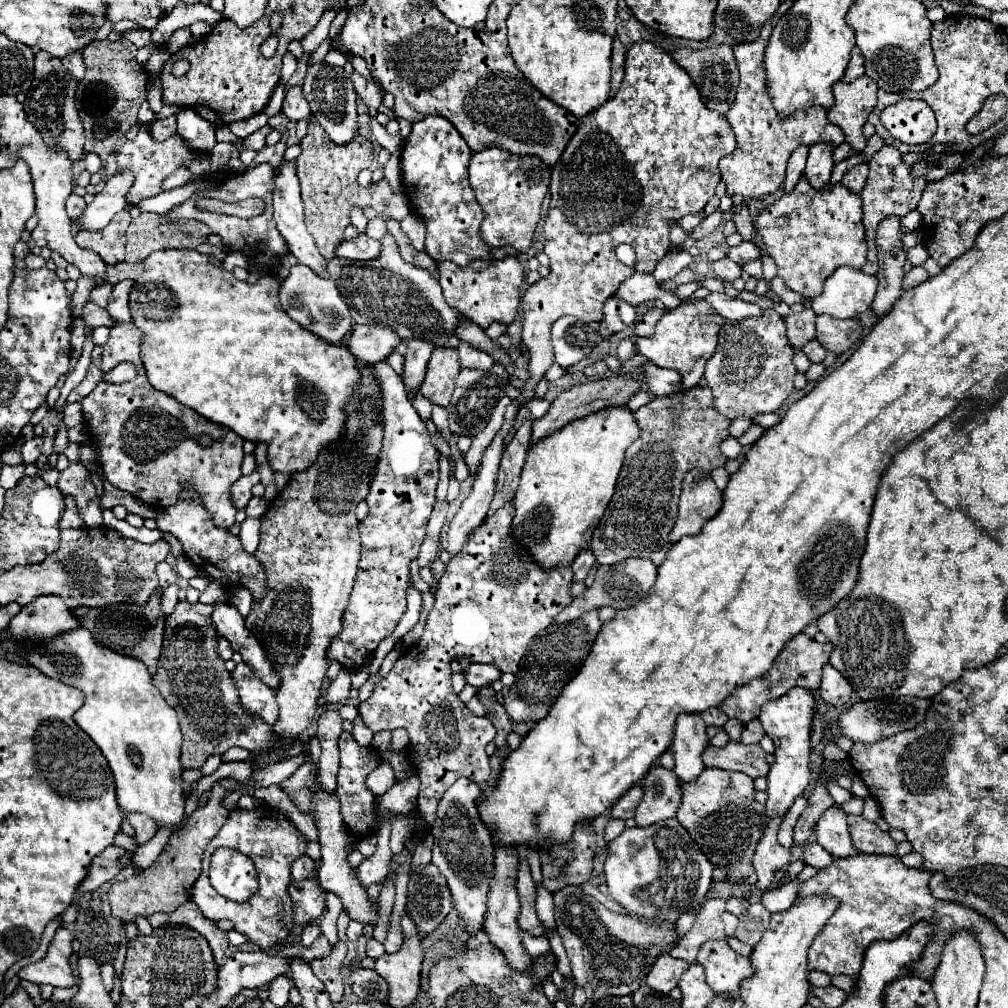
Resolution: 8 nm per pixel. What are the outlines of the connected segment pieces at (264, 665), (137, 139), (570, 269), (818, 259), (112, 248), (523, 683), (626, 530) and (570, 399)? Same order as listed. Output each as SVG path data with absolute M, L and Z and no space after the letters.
M228 602L214 604L212 622L214 622L218 634L224 636L232 644L232 648L242 654L242 660L250 666L250 670L260 680L264 680L264 684L268 684L270 688L280 686L280 676L270 666L270 662L268 662L264 650L260 648L258 640L246 628L244 616L238 612L236 606L232 606Z
M140 124L138 126L138 134L134 138L130 138L118 152L116 152L116 168L118 172L122 170L132 170L134 174L134 182L126 194L128 204L136 204L142 198L150 198L162 192L162 182L178 168L188 168L192 174L190 182L202 182L204 174L210 176L210 154L208 152L200 152L196 148L190 146L188 140L184 140L182 136L174 134L172 138L164 140L164 142L156 142L152 138L150 126L148 124Z
M636 42L626 52L626 74L618 94L608 100L598 110L590 112L580 120L580 126L572 140L568 142L564 154L552 168L552 182L550 182L550 212L544 222L546 244L544 252L550 258L550 274L540 278L536 284L530 284L522 296L524 308L524 330L522 340L530 352L530 378L524 384L522 396L512 400L506 410L506 420L490 442L484 452L482 466L478 470L474 488L470 496L462 502L460 512L448 526L446 532L446 552L450 558L460 554L460 548L470 538L472 530L482 524L486 510L490 506L494 484L500 466L500 454L504 450L504 438L512 430L516 408L534 396L534 388L540 378L546 374L550 364L554 362L552 346L550 346L550 330L552 324L564 316L574 314L582 322L600 322L604 316L604 302L616 294L622 280L626 280L634 268L624 266L616 254L614 246L626 242L636 250L636 270L640 272L654 272L656 264L664 258L670 248L668 240L668 222L680 220L686 214L702 212L706 202L714 196L714 190L720 182L718 160L730 154L736 148L736 138L732 134L732 126L728 126L726 116L716 114L704 106L698 88L694 86L692 78L672 60L668 52L654 46L652 42Z
M800 178L792 192L786 192L776 204L760 212L756 230L778 266L778 276L804 298L816 298L824 280L836 268L862 268L866 262L862 200L842 184L814 190L806 178Z
M128 210L118 212L112 222L98 230L98 232L90 232L90 230L80 230L76 236L76 242L84 248L84 250L92 250L96 254L100 254L100 258L106 264L118 264L124 262L126 258L126 228L130 226L132 216Z
M590 610L574 622L568 624L552 624L544 628L528 646L522 660L526 660L526 668L516 672L516 682L510 694L504 696L504 708L512 722L538 722L542 720L564 686L578 674L580 666L584 664L590 648L594 644L596 634L600 632L602 622L598 620L598 610Z
M696 386L688 390L686 394L668 394L668 396L656 396L646 406L634 412L636 424L640 424L640 438L632 442L626 450L624 464L616 482L616 492L612 496L612 502L608 504L608 512L598 522L590 550L594 552L598 564L616 564L626 558L648 558L656 566L660 566L668 554L668 532L672 530L676 516L678 516L678 496L682 478L692 468L702 470L714 470L718 466L724 466L726 458L722 456L718 444L724 436L728 436L726 428L730 426L730 418L724 418L720 412L714 410L712 404L712 392L708 388Z
M610 374L610 376L604 376L604 378L600 378L600 380L590 380L590 382L572 386L570 390L564 390L562 394L558 394L558 396L552 400L550 410L548 410L540 420L534 422L530 446L532 446L534 442L542 440L544 436L550 436L552 432L558 432L562 426L566 426L566 424L570 424L570 422L574 422L574 420L580 420L580 418L584 418L584 416L588 416L588 414L594 414L594 412L602 410L602 408L610 408L610 406L620 406L620 404L624 404L624 402L626 402L634 392L638 392L638 390L640 390L640 384L638 384L632 376L628 376L628 374Z

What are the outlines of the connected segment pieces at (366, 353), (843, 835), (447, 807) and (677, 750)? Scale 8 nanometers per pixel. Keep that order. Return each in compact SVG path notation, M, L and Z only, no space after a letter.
M354 326L352 332L344 338L344 344L350 352L368 364L388 358L388 354L400 344L402 340L388 330L388 326Z
M838 806L828 808L820 816L816 824L816 836L818 836L818 842L836 858L852 856L856 852L846 826L846 812L842 812Z
M458 778L458 782L452 784L444 794L438 808L438 818L432 826L432 864L438 866L440 874L446 876L456 910L466 924L466 932L478 932L486 922L488 890L494 874L492 832L478 814L478 798L482 798L480 786L468 778Z
M680 714L676 718L676 734L672 740L676 760L674 772L680 780L690 782L704 770L702 750L706 744L706 724L700 714Z

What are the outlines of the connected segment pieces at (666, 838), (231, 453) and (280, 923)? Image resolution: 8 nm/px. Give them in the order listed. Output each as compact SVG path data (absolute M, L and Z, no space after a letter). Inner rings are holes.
M676 818L660 820L648 828L626 828L610 842L604 864L608 890L630 916L666 924L674 924L682 912L690 912L704 902L712 872L712 862L708 862Z
M126 322L122 326L112 328L112 336L104 346L102 354L102 370L108 372L120 362L132 362L138 370L136 378L124 384L110 384L110 382L98 382L98 386L80 402L82 404L82 414L84 414L84 426L88 428L90 438L96 440L98 444L98 456L102 470L108 478L108 482L124 492L130 492L132 496L140 498L148 506L162 510L180 500L180 492L186 486L192 486L194 492L198 494L200 502L206 506L206 510L212 514L214 524L218 528L232 528L236 522L236 506L232 506L232 494L230 486L242 476L240 464L244 458L242 444L244 440L230 432L228 428L208 422L208 418L196 414L194 410L188 410L176 402L176 398L168 398L168 394L156 390L146 374L144 374L144 364L140 362L140 342L144 342L144 332L136 330L132 322Z
M270 806L254 808L254 810L232 810L228 822L222 826L222 830L212 838L204 852L202 862L202 874L194 884L192 890L192 902L198 904L202 914L210 920L230 920L234 924L234 930L244 934L248 944L258 948L270 948L272 944L280 946L286 942L288 934L294 926L294 912L292 912L292 898L288 898L288 886L292 884L290 866L296 858L300 858L306 852L306 836L296 828L296 824L286 818L282 812ZM218 848L232 848L242 854L246 854L258 872L258 892L244 900L244 902L232 902L224 896L220 896L208 878L208 864L210 856Z

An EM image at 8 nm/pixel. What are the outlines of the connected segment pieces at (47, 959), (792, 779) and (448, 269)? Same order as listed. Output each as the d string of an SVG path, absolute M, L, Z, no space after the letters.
M58 928L54 940L48 946L48 952L42 960L20 970L22 980L30 980L34 984L52 984L60 988L70 988L74 984L68 956L72 954L72 932L66 928Z
M792 688L784 696L770 700L762 706L758 720L762 722L766 734L772 738L776 746L776 762L768 772L768 800L764 804L764 812L760 814L762 824L766 826L774 818L780 818L794 800L804 792L810 782L810 730L812 730L812 708L816 706L814 694L804 688Z
M516 258L504 260L474 260L468 266L458 266L454 262L438 262L440 270L440 286L444 290L446 302L464 314L464 318L472 320L480 328L488 328L494 322L512 324L518 312L520 294L524 286L524 268Z

